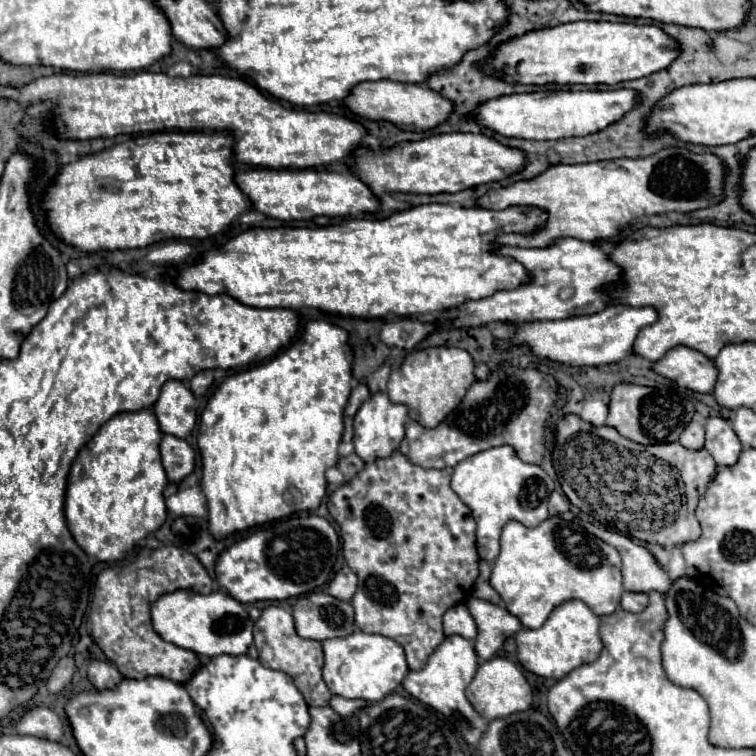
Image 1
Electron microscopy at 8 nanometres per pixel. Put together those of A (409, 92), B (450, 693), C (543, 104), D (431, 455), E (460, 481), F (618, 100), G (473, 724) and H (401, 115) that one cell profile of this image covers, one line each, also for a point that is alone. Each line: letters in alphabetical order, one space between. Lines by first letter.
A H
B G
C F
D
E

